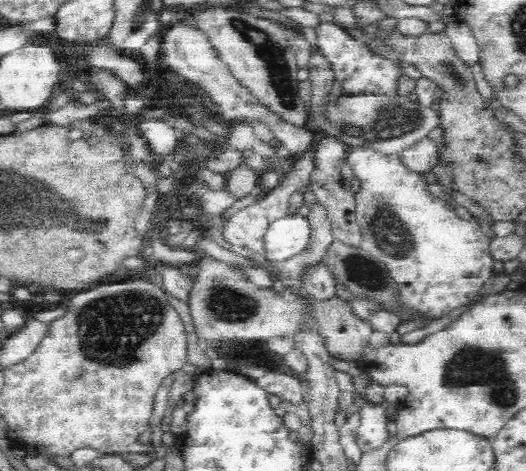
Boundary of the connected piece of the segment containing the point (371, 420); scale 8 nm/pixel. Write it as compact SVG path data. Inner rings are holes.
M367 404L363 408L359 429L356 433L357 447L361 453L375 451L387 443L387 416L379 405Z

